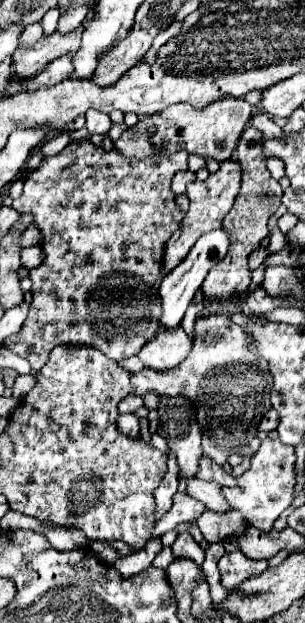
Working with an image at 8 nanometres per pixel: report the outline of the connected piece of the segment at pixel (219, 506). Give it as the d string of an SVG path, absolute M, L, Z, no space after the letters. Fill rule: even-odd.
M191 478L189 486L187 486L187 494L193 496L195 500L203 502L213 512L225 514L231 510L229 504L225 504L225 496L221 496L221 486L217 482L203 482L203 480Z

